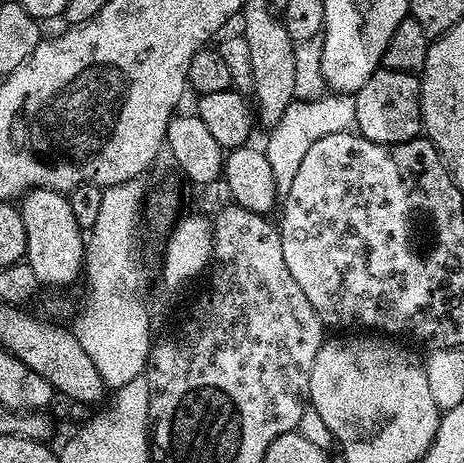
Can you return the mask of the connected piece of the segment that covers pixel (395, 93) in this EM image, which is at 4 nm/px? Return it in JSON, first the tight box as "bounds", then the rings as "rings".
{"bounds":[355,69,421,143],"rings":[[[381,69],[375,71],[362,85],[362,89],[355,92],[356,97],[356,126],[359,134],[366,136],[375,143],[405,143],[417,138],[421,134],[420,122],[420,75],[410,71],[390,71]]]}

